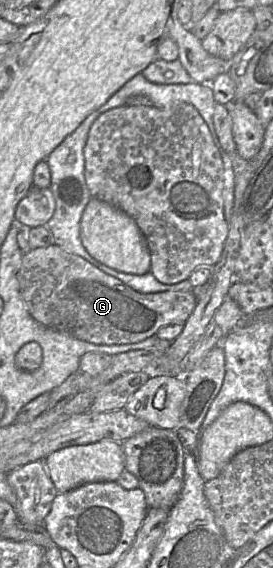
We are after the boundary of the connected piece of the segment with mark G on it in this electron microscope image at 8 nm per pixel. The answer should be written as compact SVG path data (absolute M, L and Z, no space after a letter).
M56 244L32 248L22 256L20 292L34 320L97 345L133 344L170 324L186 322L197 303L193 291L140 293Z

